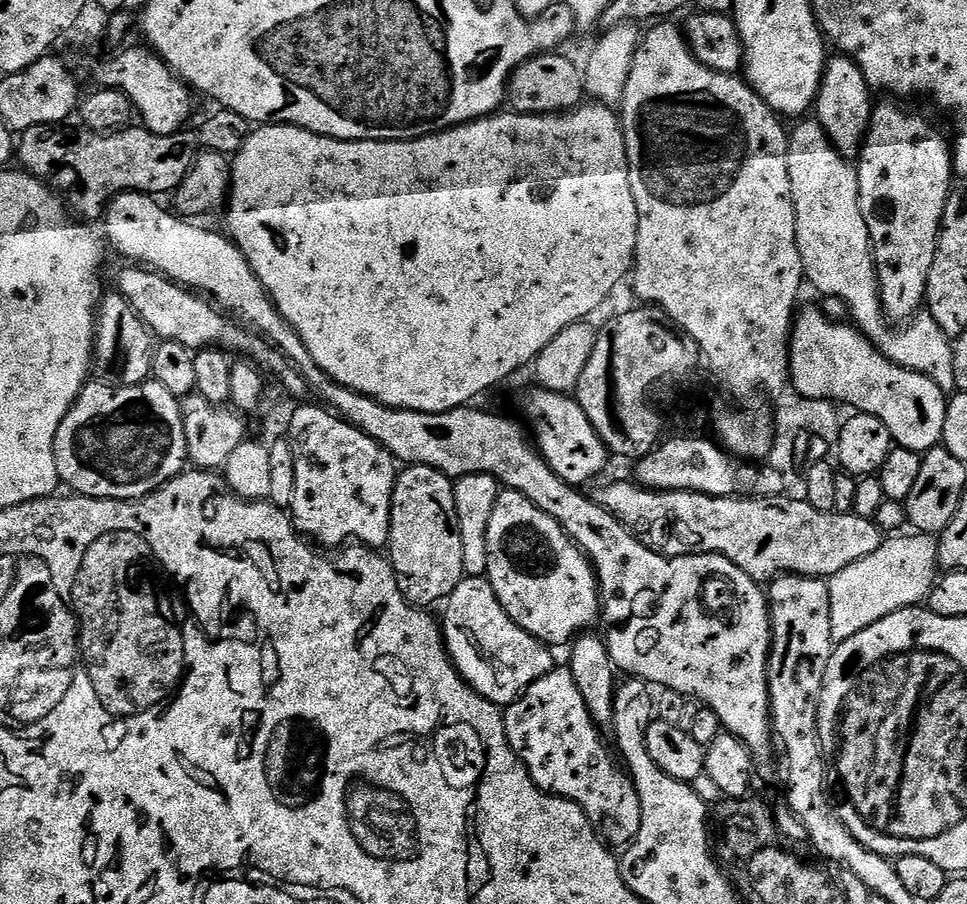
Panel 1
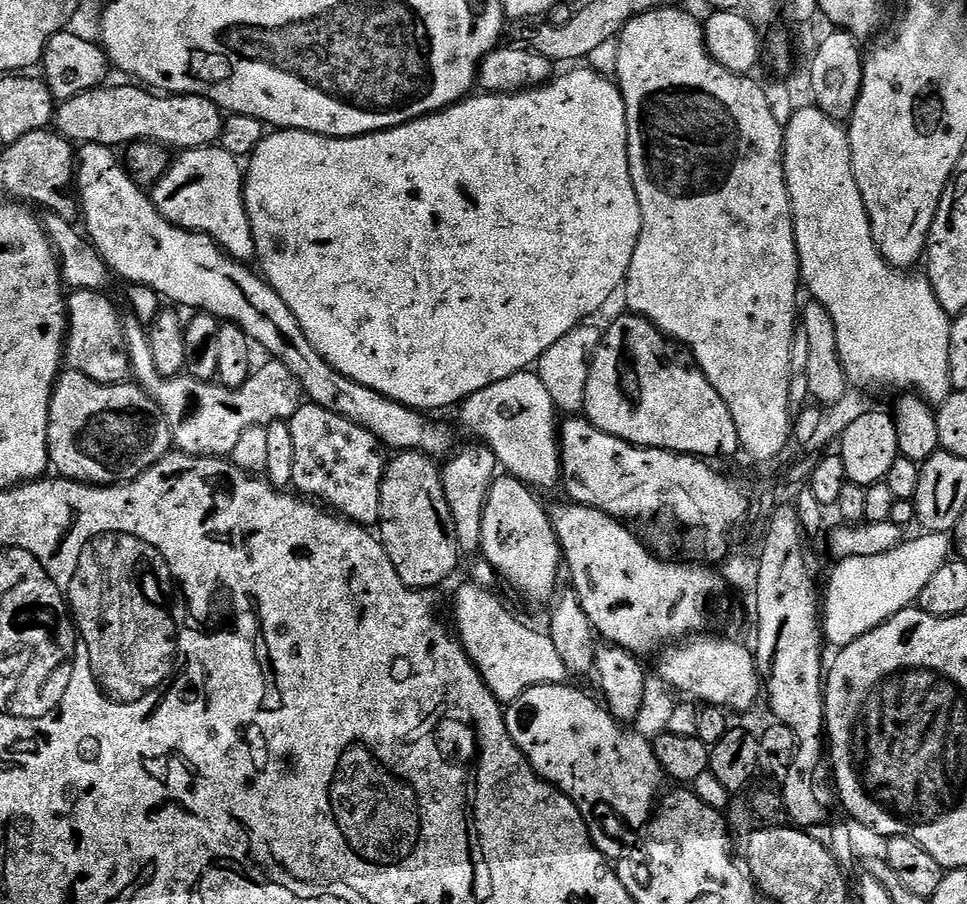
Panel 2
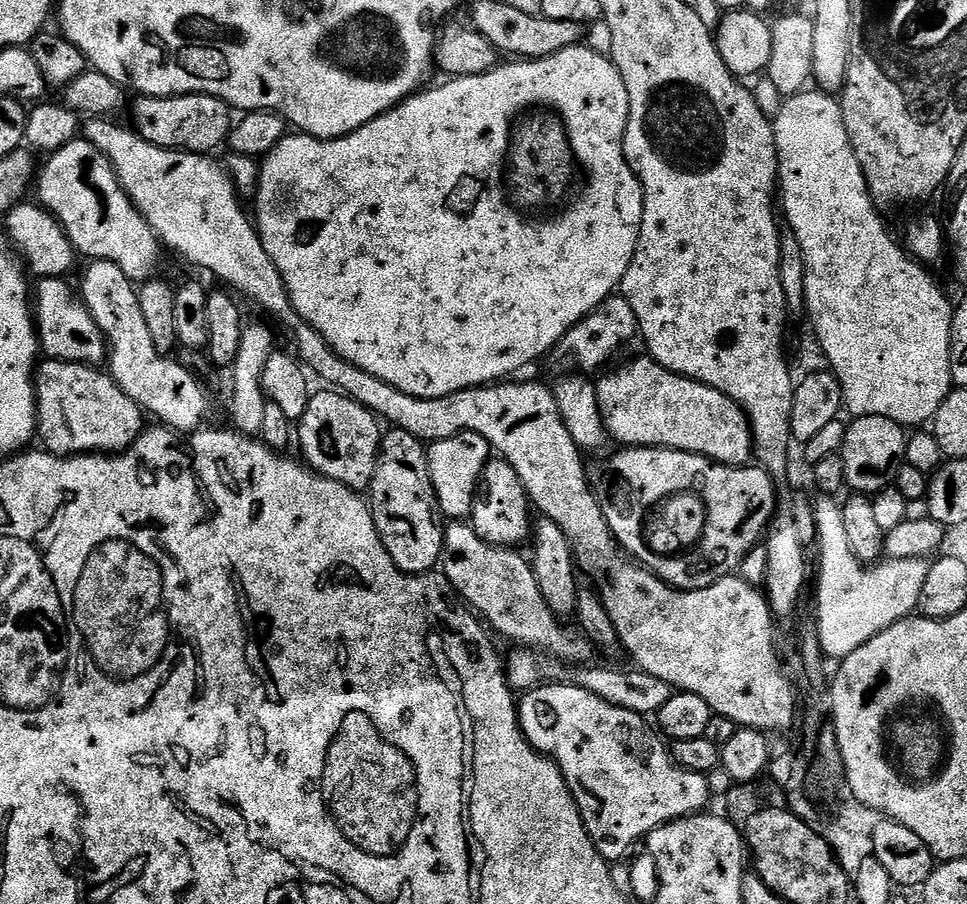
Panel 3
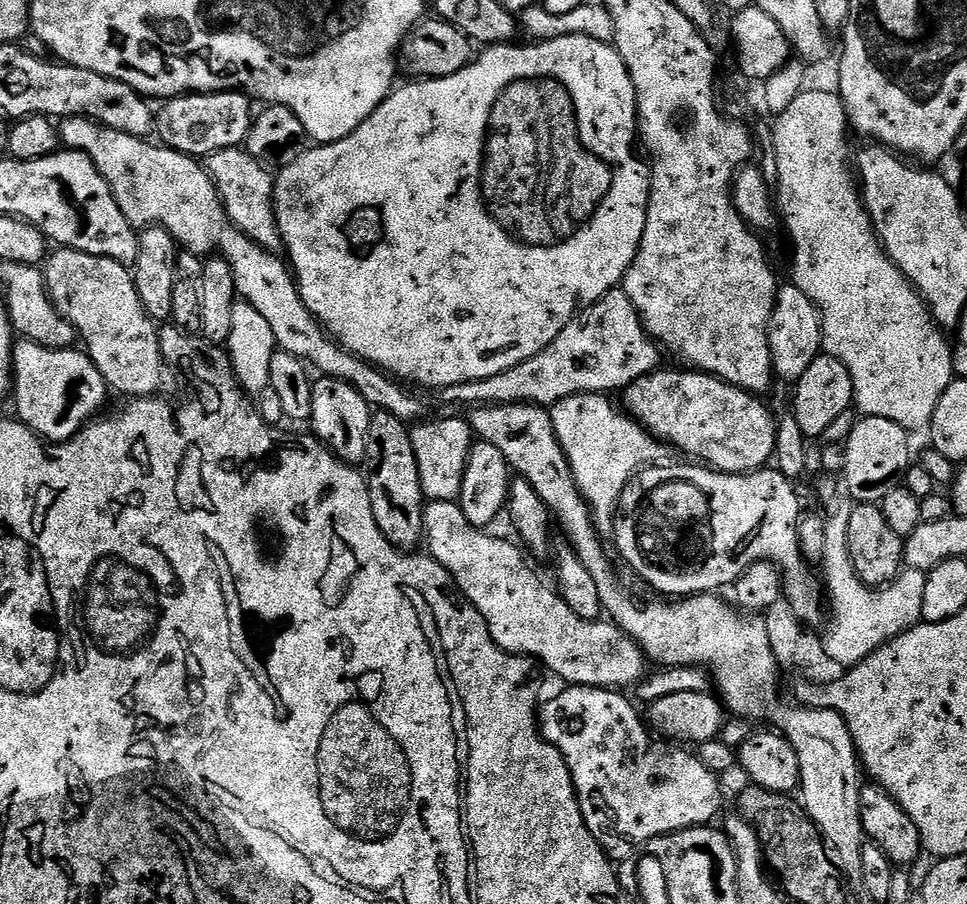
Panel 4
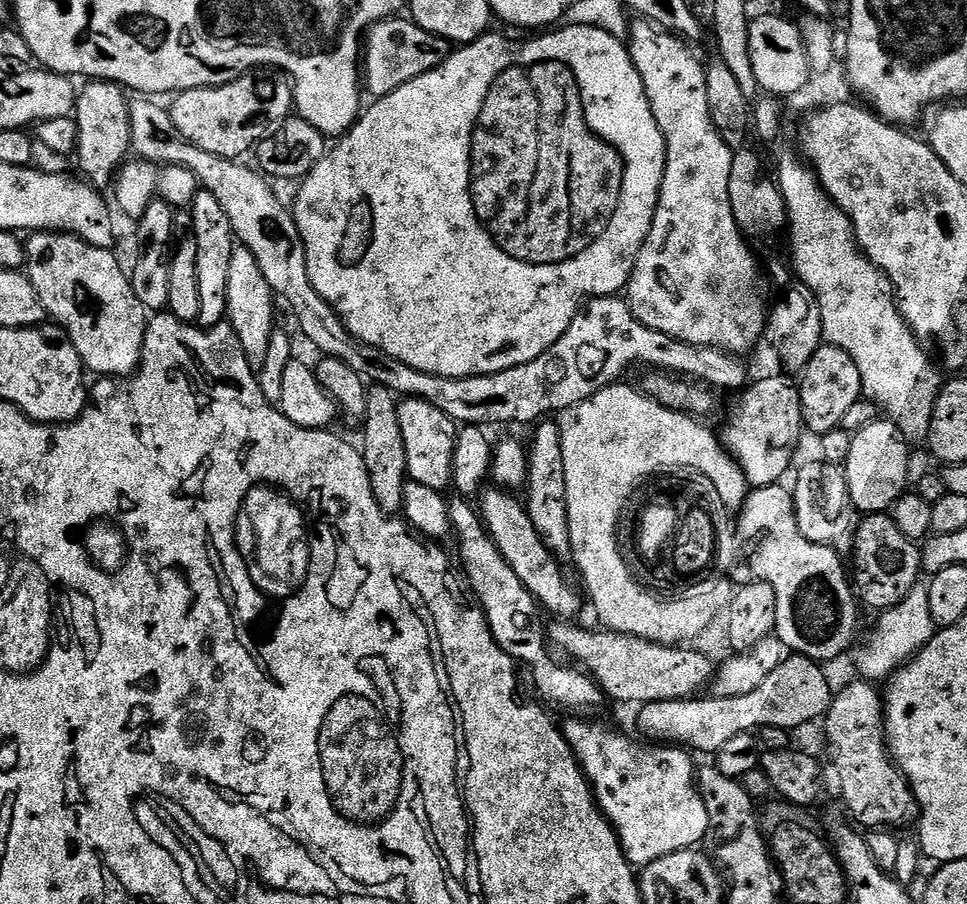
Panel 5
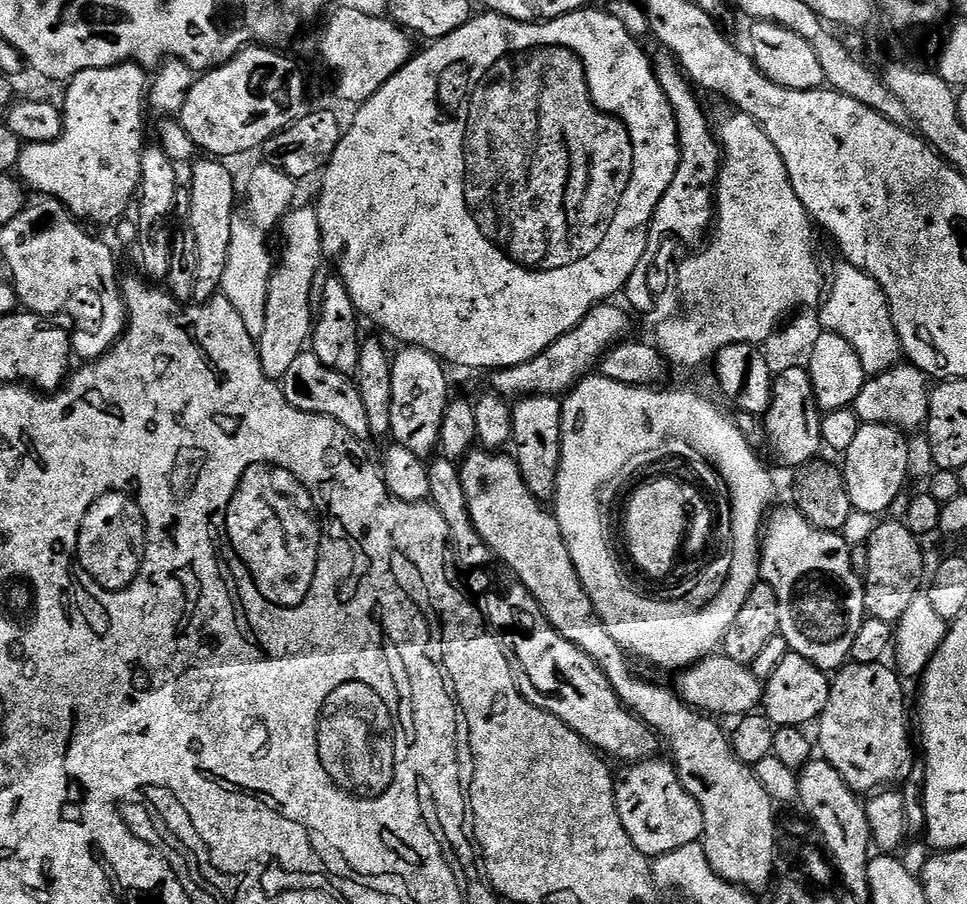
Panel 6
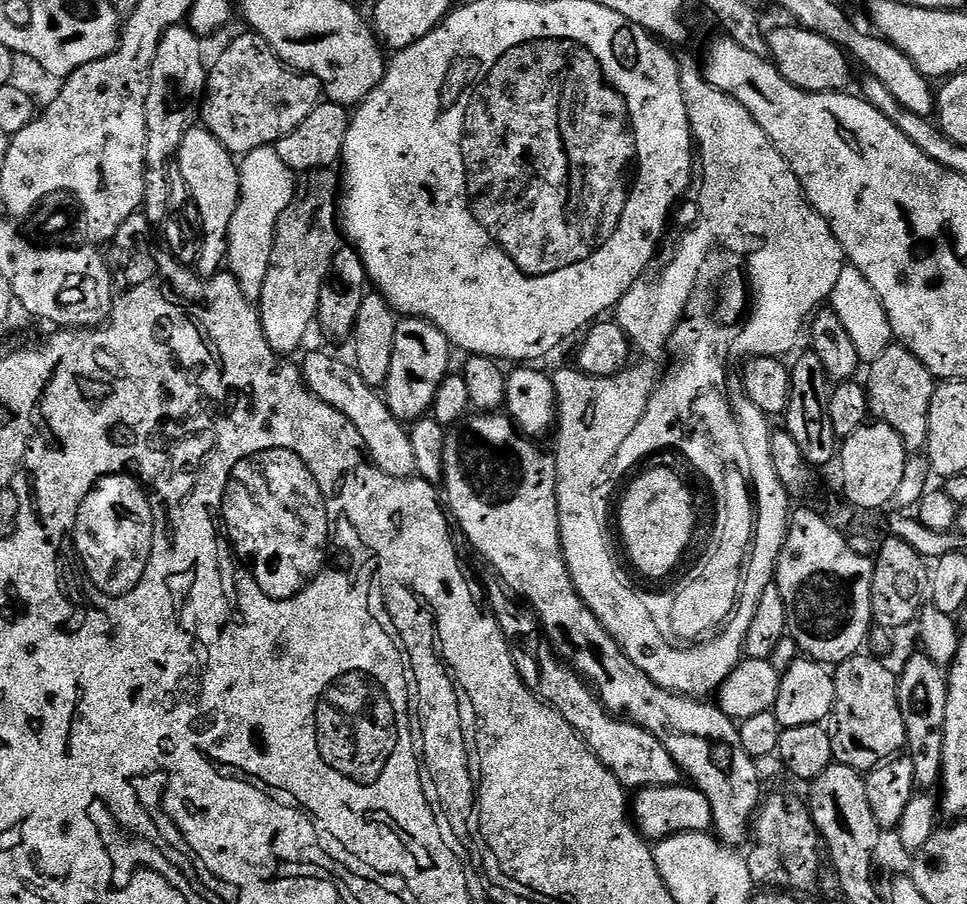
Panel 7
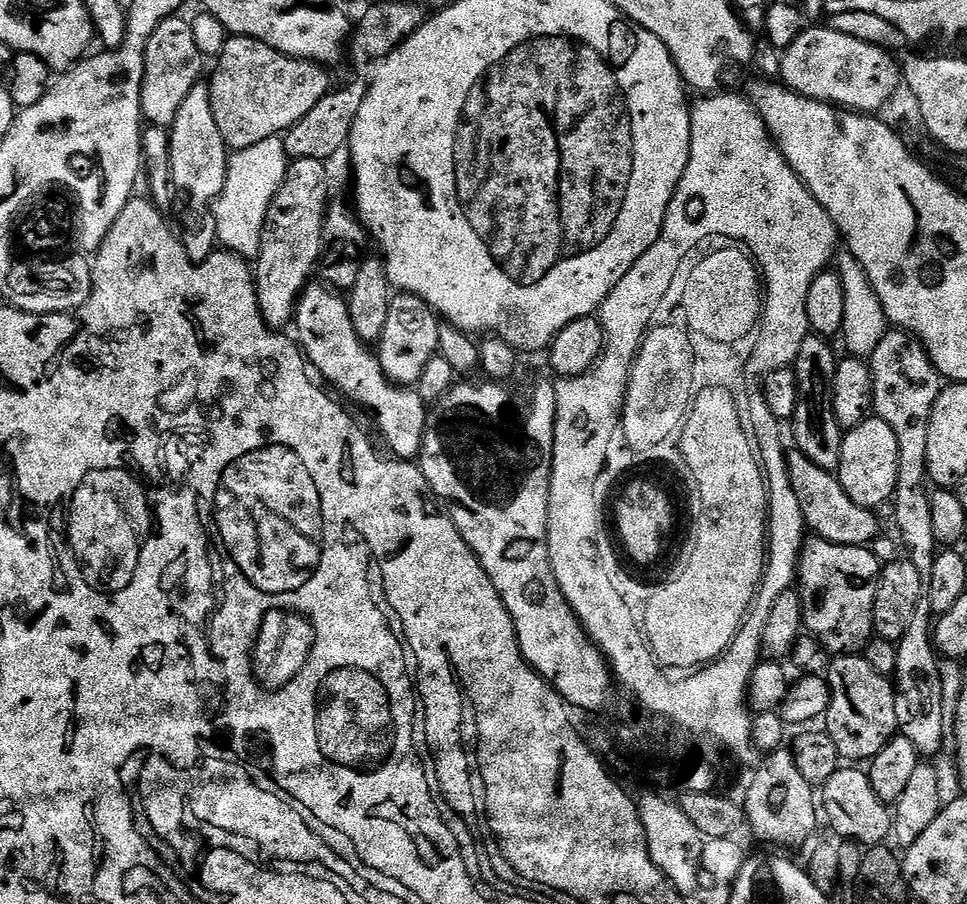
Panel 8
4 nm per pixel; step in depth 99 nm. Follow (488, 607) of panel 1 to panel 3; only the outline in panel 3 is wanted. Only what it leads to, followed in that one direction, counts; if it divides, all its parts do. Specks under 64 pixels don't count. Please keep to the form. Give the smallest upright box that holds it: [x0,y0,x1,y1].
[506,646,674,718]

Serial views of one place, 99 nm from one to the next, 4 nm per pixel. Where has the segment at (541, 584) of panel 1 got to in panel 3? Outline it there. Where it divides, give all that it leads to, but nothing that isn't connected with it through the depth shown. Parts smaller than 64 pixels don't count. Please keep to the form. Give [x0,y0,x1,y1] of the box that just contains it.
[470,458,534,548]

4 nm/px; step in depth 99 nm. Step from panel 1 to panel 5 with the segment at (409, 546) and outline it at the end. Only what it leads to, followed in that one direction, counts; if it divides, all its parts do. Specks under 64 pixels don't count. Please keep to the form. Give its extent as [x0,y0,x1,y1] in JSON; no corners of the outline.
[362,385,409,514]

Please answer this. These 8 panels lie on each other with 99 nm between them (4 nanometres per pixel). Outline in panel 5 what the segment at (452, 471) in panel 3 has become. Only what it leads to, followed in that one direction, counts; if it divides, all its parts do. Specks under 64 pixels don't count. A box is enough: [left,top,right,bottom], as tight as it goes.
[398,398,458,492]

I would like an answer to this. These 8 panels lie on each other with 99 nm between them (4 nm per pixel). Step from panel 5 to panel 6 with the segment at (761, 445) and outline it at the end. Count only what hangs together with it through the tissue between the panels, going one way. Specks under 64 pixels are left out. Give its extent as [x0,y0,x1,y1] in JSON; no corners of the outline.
[762,367,822,470]

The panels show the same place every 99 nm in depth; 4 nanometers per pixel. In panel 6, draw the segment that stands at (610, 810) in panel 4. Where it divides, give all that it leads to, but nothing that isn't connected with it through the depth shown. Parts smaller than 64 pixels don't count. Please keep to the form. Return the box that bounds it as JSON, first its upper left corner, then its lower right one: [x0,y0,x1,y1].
[616,758,703,856]

